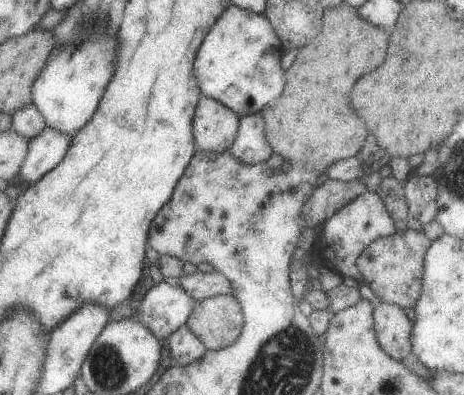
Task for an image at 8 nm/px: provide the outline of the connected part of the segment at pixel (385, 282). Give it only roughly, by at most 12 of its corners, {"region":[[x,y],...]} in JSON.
{"region":[[408,229],[359,265],[377,300],[415,309],[433,244]]}

